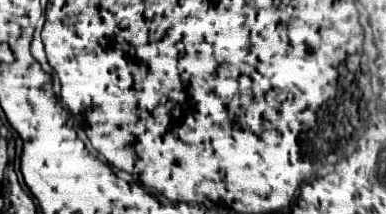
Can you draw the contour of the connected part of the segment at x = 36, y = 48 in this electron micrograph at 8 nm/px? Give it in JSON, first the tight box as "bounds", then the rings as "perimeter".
{"bounds":[31,25,57,78],"perimeter":[[[42,25],[37,26],[34,34],[33,34],[33,42],[31,42],[31,54],[33,54],[33,58],[41,64],[41,68],[45,70],[45,72],[49,72],[53,78],[57,78],[57,72],[49,66],[49,62],[47,62],[47,56],[45,56],[45,46],[43,46],[43,40],[41,40],[41,31]]]}

